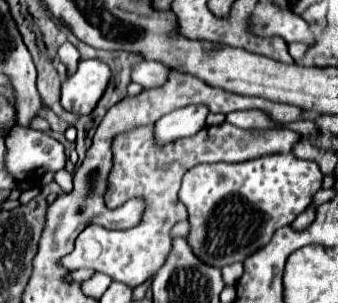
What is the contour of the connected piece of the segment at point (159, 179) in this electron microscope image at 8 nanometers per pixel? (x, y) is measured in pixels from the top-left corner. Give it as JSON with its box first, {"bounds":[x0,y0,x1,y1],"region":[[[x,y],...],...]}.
{"bounds":[62,123,300,287],"region":[[[222,123],[222,125],[212,125],[212,127],[204,127],[202,131],[198,131],[194,137],[188,139],[176,139],[174,143],[166,143],[162,147],[158,147],[152,139],[152,129],[150,127],[138,127],[136,131],[126,131],[118,137],[114,137],[112,143],[112,171],[110,171],[110,179],[108,179],[108,189],[104,199],[112,201],[112,207],[120,207],[124,205],[128,199],[146,199],[146,213],[140,219],[138,225],[130,227],[130,229],[106,229],[102,225],[88,225],[76,239],[76,247],[74,251],[62,259],[62,265],[68,267],[70,271],[76,269],[94,269],[100,273],[110,275],[114,281],[122,281],[130,287],[136,287],[140,283],[144,283],[146,279],[150,279],[158,267],[162,267],[162,261],[166,261],[166,255],[170,253],[170,229],[178,223],[178,221],[186,221],[188,219],[188,211],[186,207],[180,203],[178,199],[178,191],[180,191],[180,181],[184,177],[184,173],[200,163],[216,163],[216,161],[226,161],[226,163],[240,163],[240,161],[248,161],[248,159],[258,159],[260,155],[274,155],[274,153],[292,153],[292,147],[300,141],[300,135],[296,131],[290,129],[280,129],[280,131],[266,131],[266,133],[258,133],[258,131],[244,131],[238,129],[230,123]]]}

